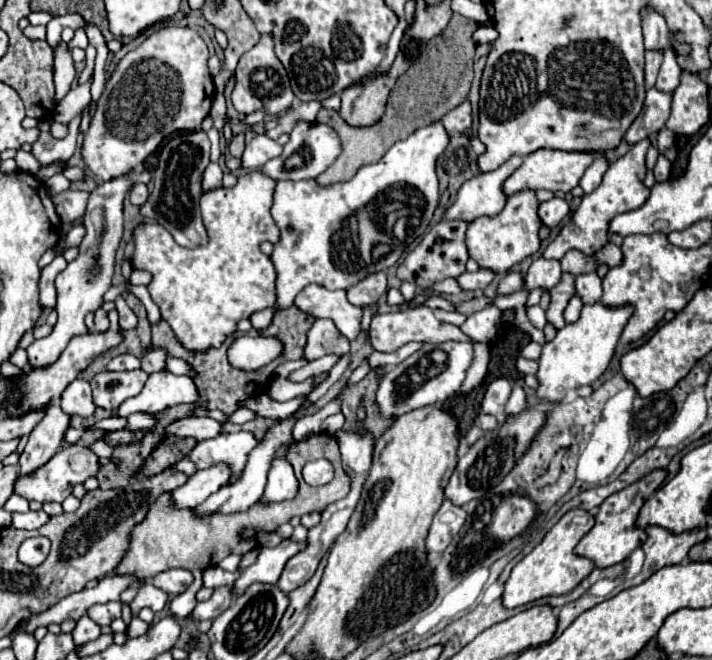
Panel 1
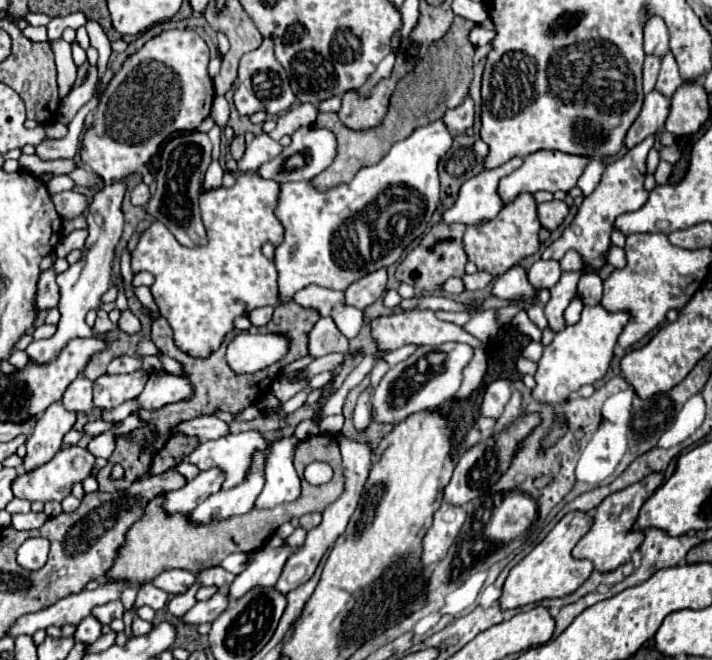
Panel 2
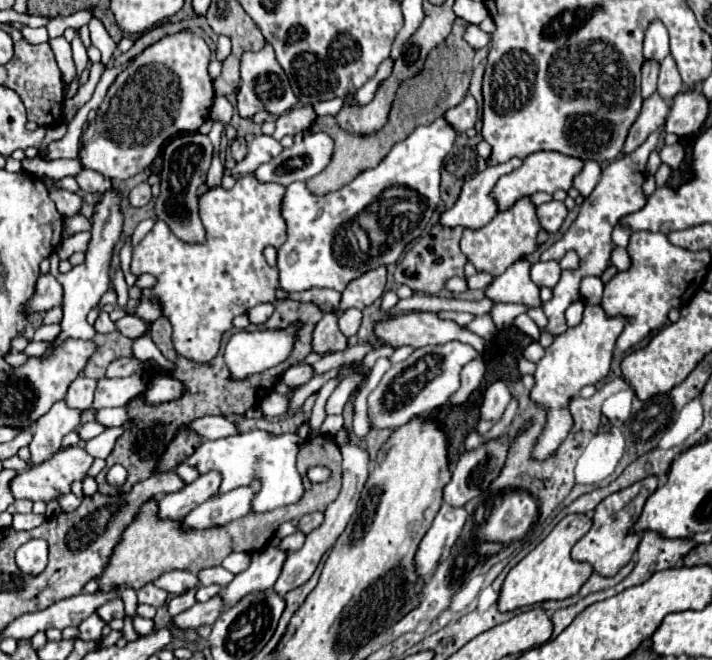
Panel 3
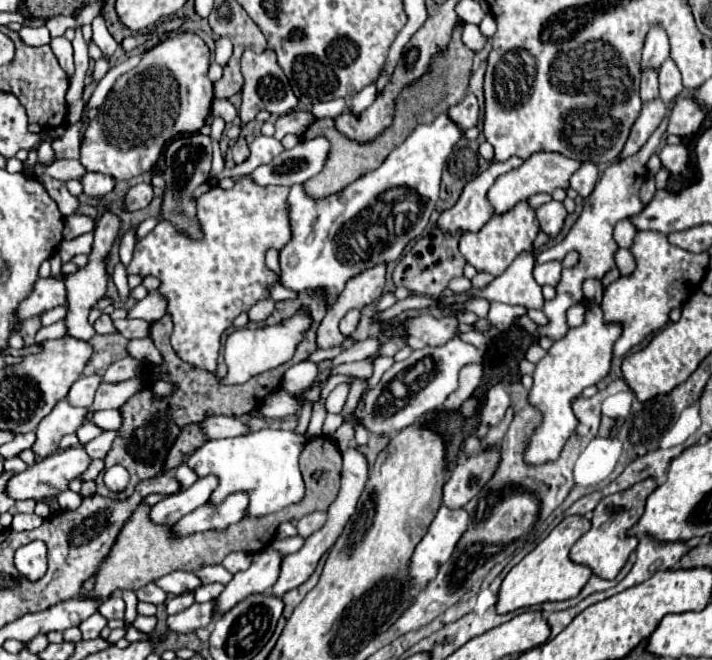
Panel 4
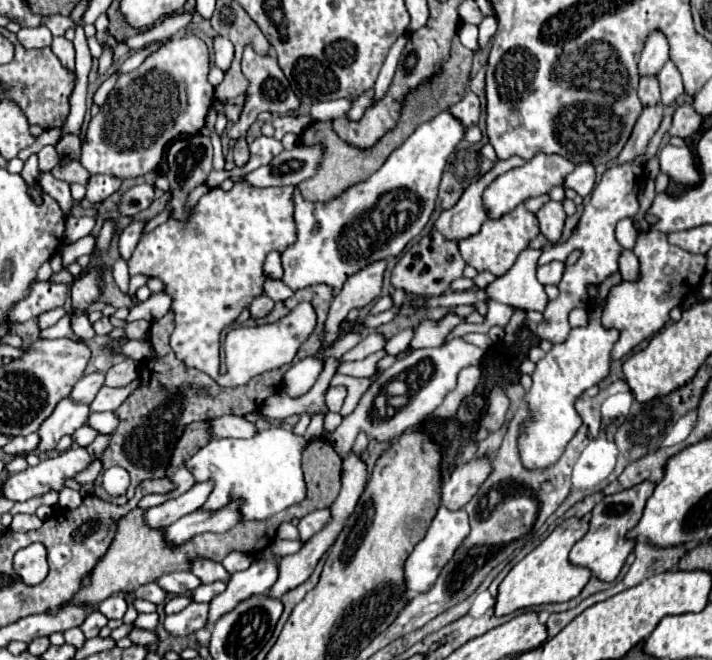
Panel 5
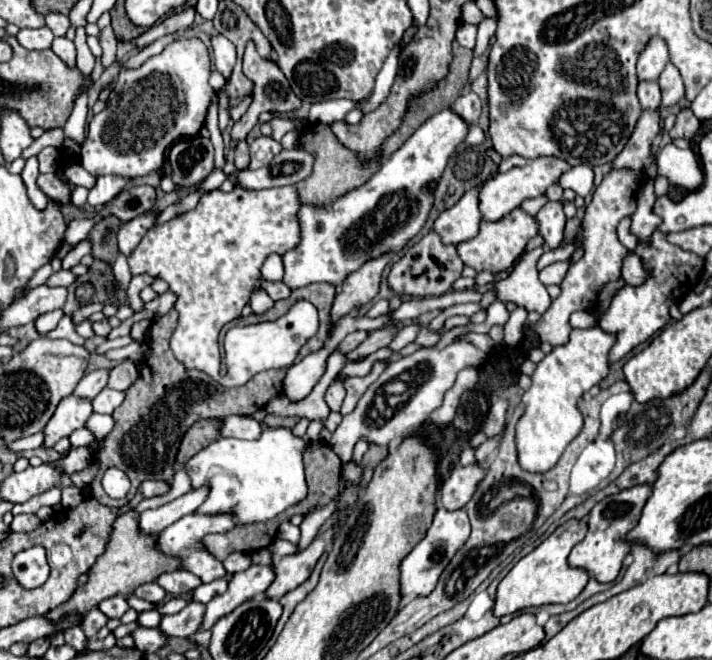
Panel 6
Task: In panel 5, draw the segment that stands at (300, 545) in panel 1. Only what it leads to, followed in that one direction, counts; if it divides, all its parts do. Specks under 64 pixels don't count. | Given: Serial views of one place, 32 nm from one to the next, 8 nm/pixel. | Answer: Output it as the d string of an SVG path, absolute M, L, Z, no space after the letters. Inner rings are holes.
M264 548L262 552L256 552L254 562L248 570L232 574L230 582L226 584L226 590L218 594L210 602L210 614L208 614L208 624L214 624L220 616L236 608L242 600L254 596L254 594L264 594L272 588L278 576L278 558L270 548Z

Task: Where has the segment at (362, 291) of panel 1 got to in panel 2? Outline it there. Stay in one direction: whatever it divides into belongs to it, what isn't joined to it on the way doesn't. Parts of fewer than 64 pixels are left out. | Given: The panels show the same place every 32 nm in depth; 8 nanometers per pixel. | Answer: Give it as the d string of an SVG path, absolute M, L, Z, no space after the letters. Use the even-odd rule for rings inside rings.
M382 268L350 284L346 290L346 304L356 308L366 308L374 304L384 292L386 292L386 270Z

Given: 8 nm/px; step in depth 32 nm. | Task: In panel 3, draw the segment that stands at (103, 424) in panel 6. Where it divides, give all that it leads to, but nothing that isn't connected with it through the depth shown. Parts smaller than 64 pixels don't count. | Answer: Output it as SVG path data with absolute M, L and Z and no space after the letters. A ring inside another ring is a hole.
M128 404L120 408L104 408L104 410L98 410L96 414L96 420L108 428L120 426L126 418L128 418Z

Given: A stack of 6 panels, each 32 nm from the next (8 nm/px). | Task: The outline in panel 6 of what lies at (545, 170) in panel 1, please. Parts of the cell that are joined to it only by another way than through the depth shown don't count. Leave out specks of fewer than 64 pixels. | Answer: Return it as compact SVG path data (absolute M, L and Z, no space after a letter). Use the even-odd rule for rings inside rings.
M538 156L538 158L530 160L522 168L512 168L508 172L496 174L480 190L480 212L482 212L484 220L500 220L508 212L512 212L514 208L518 208L524 200L542 196L552 184L558 184L560 182L560 176L564 172L568 172L570 168L572 166L566 160L560 160L556 156Z

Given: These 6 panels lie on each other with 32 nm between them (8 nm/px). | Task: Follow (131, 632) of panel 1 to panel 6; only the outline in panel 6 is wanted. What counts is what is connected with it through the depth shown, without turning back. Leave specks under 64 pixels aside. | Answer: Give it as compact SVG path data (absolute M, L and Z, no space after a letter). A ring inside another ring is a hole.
M152 610L152 612L142 612L142 614L138 616L138 626L144 626L144 628L158 628L160 618L162 618L162 616L160 616L156 610Z

